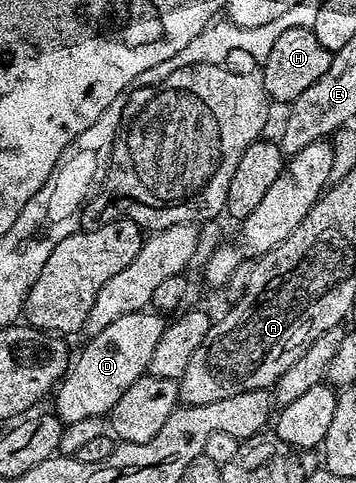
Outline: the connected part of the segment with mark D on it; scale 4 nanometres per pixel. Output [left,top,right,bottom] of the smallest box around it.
[53,310,165,425]

